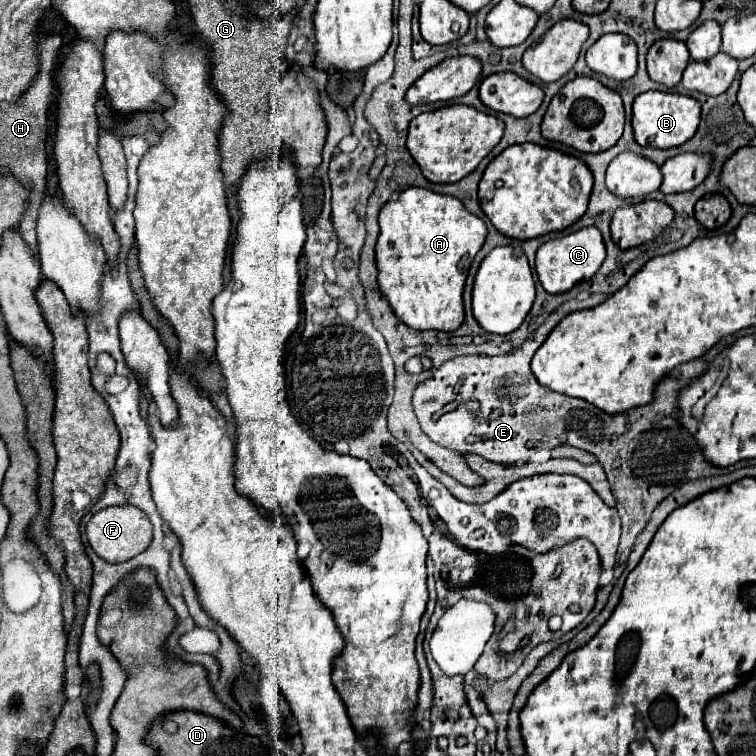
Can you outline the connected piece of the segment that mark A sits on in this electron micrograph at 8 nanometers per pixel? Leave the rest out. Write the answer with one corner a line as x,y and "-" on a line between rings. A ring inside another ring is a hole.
406,188
396,200
388,200
378,216
380,236
376,242
376,268
378,286
388,300
392,312
414,330
440,330
454,332
464,320
462,290
468,268
486,240
486,224
470,214
460,200
436,194
426,188

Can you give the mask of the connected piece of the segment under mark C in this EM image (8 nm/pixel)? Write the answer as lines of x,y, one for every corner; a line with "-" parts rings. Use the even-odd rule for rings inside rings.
588,226
574,234
542,244
536,252
536,272
538,272
540,284
548,294
562,294
572,290
578,282
592,278
602,266
604,258
606,258
606,248
602,242
602,234
600,230
596,230
596,226

